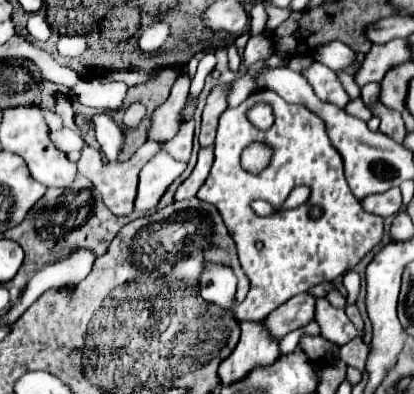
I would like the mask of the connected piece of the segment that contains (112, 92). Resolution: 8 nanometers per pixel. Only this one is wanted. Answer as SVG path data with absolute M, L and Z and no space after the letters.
M78 81L72 91L76 99L86 107L96 107L102 111L120 111L124 109L124 97L126 97L128 85L122 81Z

